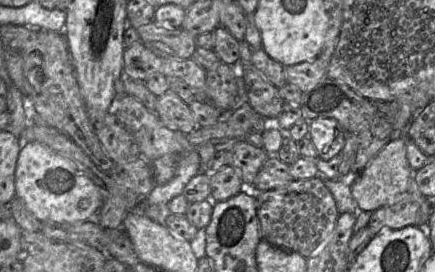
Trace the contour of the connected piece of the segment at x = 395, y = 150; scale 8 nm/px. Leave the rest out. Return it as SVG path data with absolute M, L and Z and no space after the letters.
M397 135L360 172L351 186L352 196L361 211L375 211L378 208L398 202L411 190L413 170L407 159L407 139Z

